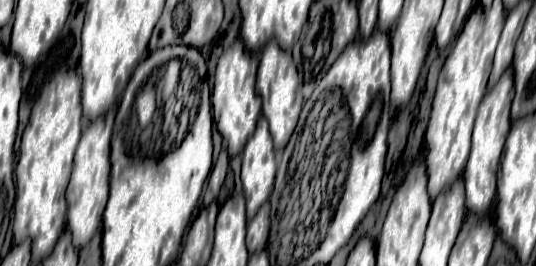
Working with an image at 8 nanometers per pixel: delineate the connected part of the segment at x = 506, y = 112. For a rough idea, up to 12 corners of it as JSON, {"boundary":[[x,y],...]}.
{"boundary":[[512,67],[480,101],[464,169],[466,209],[482,215],[510,129]]}

